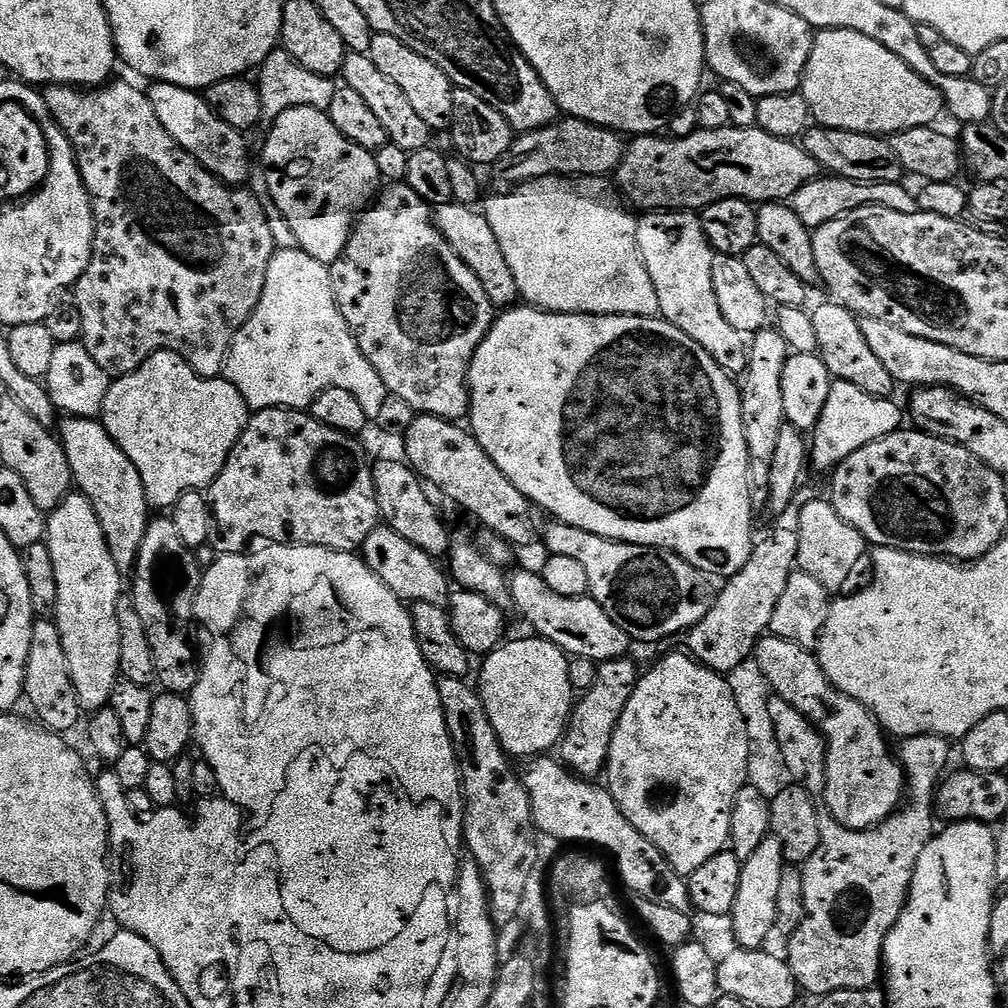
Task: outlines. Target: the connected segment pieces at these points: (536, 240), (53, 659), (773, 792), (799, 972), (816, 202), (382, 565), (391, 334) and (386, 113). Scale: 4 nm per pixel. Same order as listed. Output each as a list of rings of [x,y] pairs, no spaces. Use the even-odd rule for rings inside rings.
[[[547,176],[546,178],[538,178],[537,180],[528,180],[525,184],[517,184],[515,188],[505,191],[500,196],[492,196],[483,201],[482,211],[486,219],[490,222],[490,230],[494,230],[494,238],[498,238],[498,246],[502,246],[502,258],[506,258],[506,266],[510,266],[510,274],[514,274],[514,282],[518,282],[518,290],[520,291],[520,300],[525,305],[539,308],[545,312],[570,312],[573,314],[583,314],[586,316],[656,316],[659,313],[658,294],[654,294],[654,282],[650,282],[650,274],[646,274],[646,266],[640,257],[638,250],[638,242],[636,241],[636,221],[635,215],[631,216],[627,212],[627,207],[619,208],[618,205],[612,204],[612,199],[618,196],[617,189],[603,176]]]
[[[40,618],[32,625],[30,654],[26,662],[24,679],[24,696],[36,711],[35,719],[50,732],[62,734],[70,730],[70,726],[81,723],[82,709],[76,697],[74,682],[70,678],[66,650],[62,650],[62,634],[58,630],[55,619]]]
[[[749,659],[736,666],[726,676],[734,700],[738,704],[743,720],[747,722],[748,736],[748,781],[760,790],[764,797],[771,800],[782,794],[782,791],[793,785],[792,775],[786,767],[786,760],[782,757],[782,750],[778,744],[777,735],[774,733],[774,722],[771,721],[769,710],[769,698],[772,695],[771,688],[765,675],[755,659]]]
[[[823,798],[816,800],[820,841],[818,850],[814,850],[814,854],[802,866],[806,918],[802,918],[802,926],[798,926],[798,930],[794,930],[794,934],[786,940],[786,959],[790,970],[797,985],[803,991],[805,988],[812,998],[823,998],[842,990],[875,988],[881,979],[884,943],[908,904],[908,891],[912,889],[918,858],[922,858],[922,850],[926,850],[934,835],[933,805],[929,801],[927,804],[924,800],[910,800],[887,820],[874,828],[863,828],[861,832],[839,824],[830,814]]]
[[[824,174],[803,184],[792,195],[790,206],[794,210],[794,214],[798,214],[798,218],[802,218],[804,225],[813,230],[821,228],[826,222],[834,222],[834,218],[838,218],[842,214],[871,204],[882,206],[886,210],[898,210],[898,214],[914,214],[920,211],[913,189],[904,187],[903,183],[863,184],[841,176]]]
[[[377,526],[366,538],[362,549],[364,565],[378,577],[395,596],[405,602],[431,602],[432,605],[444,608],[450,595],[449,577],[439,568],[437,557],[426,554],[414,542],[406,542],[402,534],[393,528]]]
[[[392,182],[387,187],[375,197],[371,207],[356,221],[356,227],[352,229],[352,237],[346,242],[339,258],[330,266],[336,305],[342,318],[346,318],[346,326],[358,342],[362,354],[370,362],[370,366],[378,370],[378,378],[382,378],[389,397],[396,399],[397,396],[406,407],[413,408],[411,410],[413,413],[460,422],[468,414],[468,366],[472,363],[472,356],[478,350],[478,346],[492,328],[494,309],[486,298],[486,290],[482,290],[482,282],[474,278],[474,270],[470,270],[470,266],[466,266],[466,262],[458,258],[450,242],[446,242],[444,235],[436,228],[433,205],[418,198],[418,194],[414,194],[414,190],[410,190],[410,186],[403,182]]]
[[[349,52],[344,60],[342,84],[343,87],[358,93],[366,101],[366,106],[370,106],[370,110],[386,130],[388,143],[402,146],[402,150],[410,154],[427,148],[433,143],[432,129],[426,126],[426,122],[422,122],[422,117],[413,109],[406,94],[402,94],[401,88],[396,83],[390,82],[390,78],[386,78],[386,74],[378,70],[378,66],[374,66],[374,62],[366,52]]]

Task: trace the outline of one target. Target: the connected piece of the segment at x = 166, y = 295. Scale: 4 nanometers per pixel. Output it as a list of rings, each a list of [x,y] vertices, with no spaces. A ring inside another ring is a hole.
[[[115,80],[95,88],[54,84],[43,89],[44,101],[52,115],[52,121],[63,130],[72,144],[80,177],[92,200],[92,217],[96,223],[92,261],[90,266],[86,266],[82,278],[78,278],[74,285],[74,303],[78,306],[78,314],[82,314],[80,340],[90,358],[94,358],[94,362],[98,362],[98,366],[102,366],[102,370],[106,370],[112,378],[138,370],[138,366],[142,366],[142,362],[146,362],[146,358],[156,352],[177,352],[198,375],[208,380],[217,379],[224,371],[224,362],[228,359],[232,339],[252,317],[252,312],[262,298],[262,286],[266,286],[266,270],[270,266],[270,258],[278,250],[274,234],[270,234],[270,222],[266,222],[266,210],[262,210],[258,198],[247,187],[222,183],[217,176],[205,170],[189,152],[182,150],[182,146],[178,146],[178,142],[174,142],[170,134],[166,134],[166,126],[158,122],[158,114],[154,114],[154,106],[150,106],[150,98],[143,87],[135,88],[124,80]]]

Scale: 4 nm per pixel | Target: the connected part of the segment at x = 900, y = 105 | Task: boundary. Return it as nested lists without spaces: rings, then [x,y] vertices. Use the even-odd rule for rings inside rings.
[[[841,28],[815,33],[802,95],[817,125],[873,134],[895,134],[907,128],[935,125],[946,108],[937,88],[910,70],[898,54],[890,54],[886,46],[866,38],[866,34]]]

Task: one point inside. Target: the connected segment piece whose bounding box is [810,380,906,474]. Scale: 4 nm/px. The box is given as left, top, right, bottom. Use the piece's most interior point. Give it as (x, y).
(851, 419)

